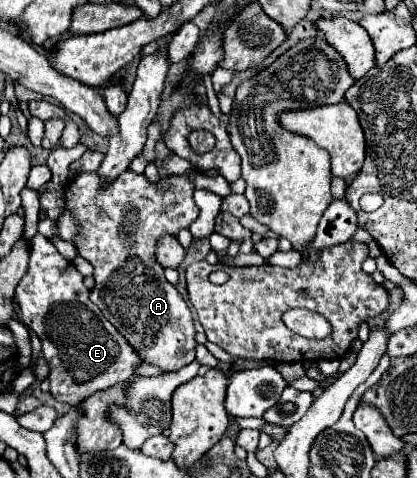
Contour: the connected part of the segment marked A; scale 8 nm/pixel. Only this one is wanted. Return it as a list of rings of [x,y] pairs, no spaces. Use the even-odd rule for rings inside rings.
[[[124,171],[124,175],[120,175],[112,187],[108,187],[108,191],[100,191],[100,179],[96,179],[96,173],[82,173],[64,187],[66,207],[72,207],[76,219],[80,219],[80,243],[76,243],[78,253],[94,267],[94,287],[90,289],[90,301],[124,335],[142,363],[154,365],[166,373],[178,371],[194,361],[196,329],[188,305],[176,287],[166,281],[164,269],[156,263],[154,245],[162,233],[172,233],[176,237],[180,229],[188,229],[198,217],[198,207],[192,199],[192,193],[192,183],[182,175],[152,185],[144,175],[136,175],[132,171]]]

